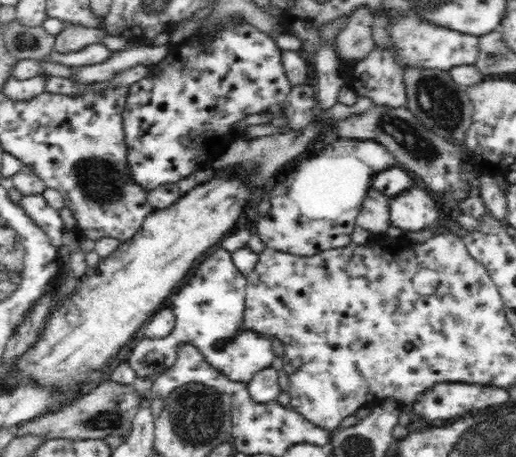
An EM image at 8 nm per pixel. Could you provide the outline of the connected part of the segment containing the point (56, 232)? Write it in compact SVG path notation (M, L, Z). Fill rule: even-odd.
M24 194L18 204L24 212L38 225L52 244L60 247L65 238L66 226L60 218L58 209L47 204L47 200L42 194Z

